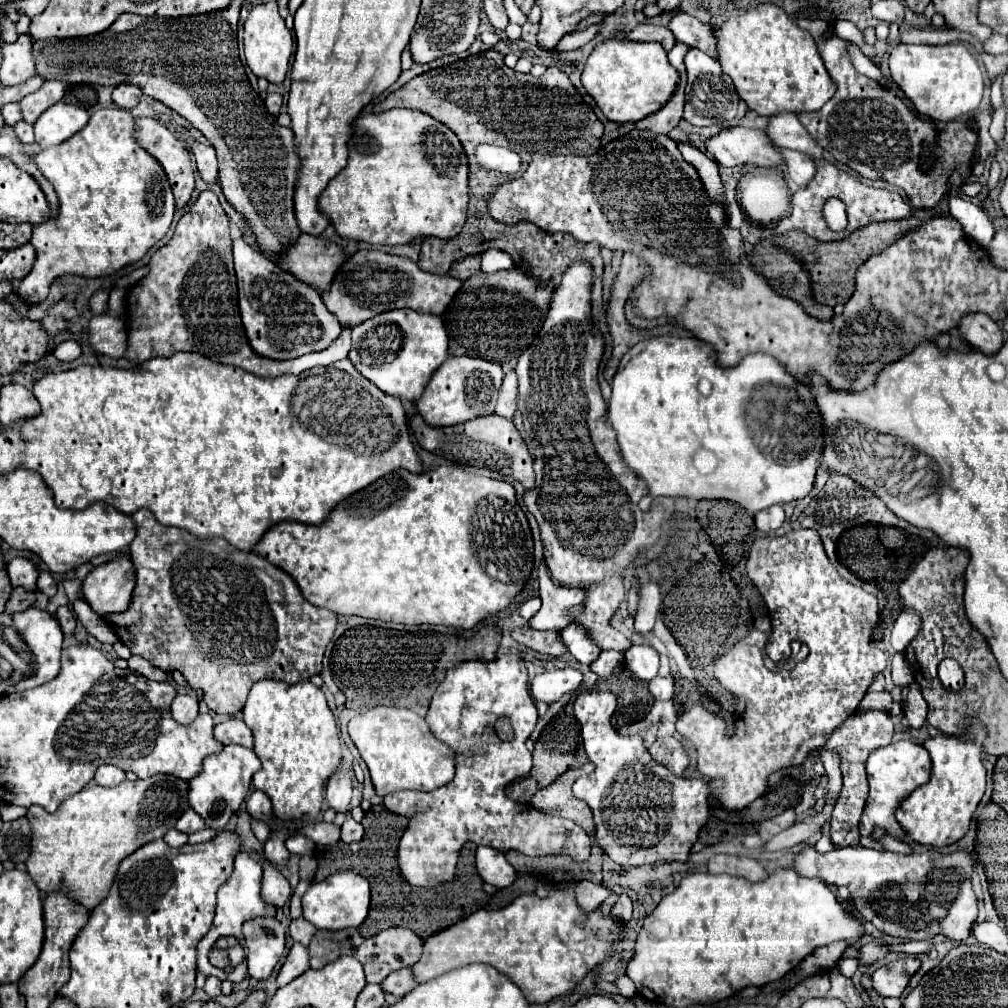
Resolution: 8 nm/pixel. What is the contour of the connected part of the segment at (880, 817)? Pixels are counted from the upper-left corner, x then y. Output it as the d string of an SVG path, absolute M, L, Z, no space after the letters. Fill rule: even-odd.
M899 740L899 742L891 742L885 748L879 748L877 752L873 752L867 760L867 776L869 776L869 798L859 822L859 832L861 836L869 836L871 830L875 826L885 828L893 838L903 840L905 838L905 830L901 830L899 822L895 820L895 810L901 804L901 800L905 800L905 796L909 796L915 788L923 786L929 782L931 778L931 758L927 754L927 750L921 744L915 744L911 740Z

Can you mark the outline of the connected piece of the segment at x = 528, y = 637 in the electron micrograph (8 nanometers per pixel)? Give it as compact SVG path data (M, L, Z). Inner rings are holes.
M523 626L523 628L517 628L511 632L513 640L517 640L519 644L535 650L535 652L541 652L541 654L549 654L553 658L559 658L567 652L563 640L561 640L561 634L551 630L551 632L539 632L539 630L533 630L531 626Z

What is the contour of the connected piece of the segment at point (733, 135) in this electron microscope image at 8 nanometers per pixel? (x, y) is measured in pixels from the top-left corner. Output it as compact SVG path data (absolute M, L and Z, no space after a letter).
M729 128L707 138L705 150L721 166L765 166L773 168L775 164L783 166L783 158L777 152L775 144L763 130L749 128Z

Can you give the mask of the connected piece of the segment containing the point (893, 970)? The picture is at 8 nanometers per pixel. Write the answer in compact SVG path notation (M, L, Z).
M913 956L899 958L895 962L889 962L873 972L873 990L887 998L887 996L901 996L903 990L907 988L911 976L919 970L921 962Z

